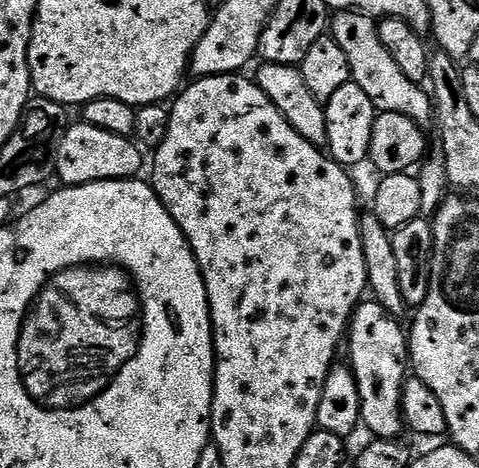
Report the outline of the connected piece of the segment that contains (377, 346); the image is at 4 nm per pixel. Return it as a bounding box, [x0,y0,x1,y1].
[348,301,408,439]

